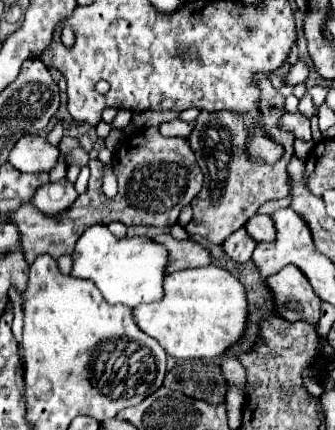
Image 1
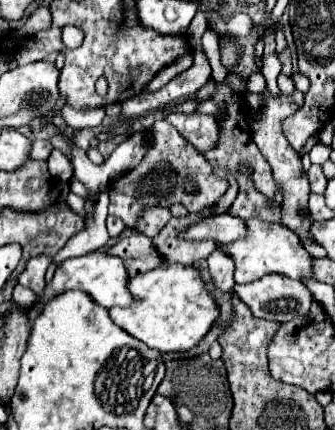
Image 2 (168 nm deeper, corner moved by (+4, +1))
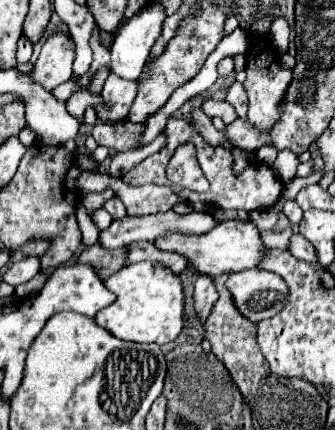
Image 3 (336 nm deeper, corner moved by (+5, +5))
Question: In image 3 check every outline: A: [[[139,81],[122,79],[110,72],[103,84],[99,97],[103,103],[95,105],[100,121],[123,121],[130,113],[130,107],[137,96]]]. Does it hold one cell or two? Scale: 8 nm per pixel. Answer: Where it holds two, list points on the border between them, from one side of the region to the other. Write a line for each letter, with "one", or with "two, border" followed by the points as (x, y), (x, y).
A: one

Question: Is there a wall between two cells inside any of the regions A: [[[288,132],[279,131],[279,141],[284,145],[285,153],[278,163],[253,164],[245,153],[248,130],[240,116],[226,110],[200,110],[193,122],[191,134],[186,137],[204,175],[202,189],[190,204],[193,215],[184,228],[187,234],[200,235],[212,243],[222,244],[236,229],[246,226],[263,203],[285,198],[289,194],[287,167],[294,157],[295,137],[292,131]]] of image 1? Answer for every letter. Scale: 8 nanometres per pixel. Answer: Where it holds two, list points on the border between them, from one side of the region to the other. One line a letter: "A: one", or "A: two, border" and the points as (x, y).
A: one

